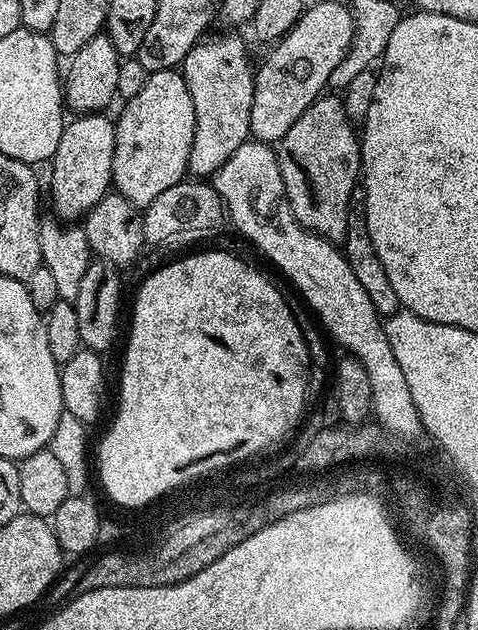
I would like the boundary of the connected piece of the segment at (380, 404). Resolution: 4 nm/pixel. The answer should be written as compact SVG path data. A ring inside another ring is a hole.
M254 138L248 139L246 144L243 144L237 150L233 150L233 154L229 157L225 163L218 170L215 171L213 177L213 187L223 200L225 205L225 216L231 224L244 236L247 240L252 240L285 275L291 279L290 287L294 289L296 293L301 297L303 304L313 313L316 321L321 325L322 331L326 333L332 340L335 339L341 347L347 348L346 350L355 359L361 362L361 366L365 366L365 374L369 374L369 390L371 391L371 410L374 419L378 425L384 429L387 433L392 433L399 437L412 438L411 436L420 435L423 432L423 423L419 420L417 414L417 406L413 406L413 394L409 394L409 386L405 383L405 374L401 374L401 366L397 366L397 358L393 358L393 346L389 346L389 340L383 329L384 321L379 315L379 311L373 306L373 302L369 302L369 294L365 294L365 290L361 286L361 282L357 282L356 276L353 274L353 270L349 270L349 262L344 258L342 251L332 241L326 240L323 236L318 236L315 232L311 232L307 228L301 227L295 220L293 210L289 206L289 198L285 194L285 182L281 182L281 166L277 166L277 158L275 157L275 148L272 145L262 143Z

